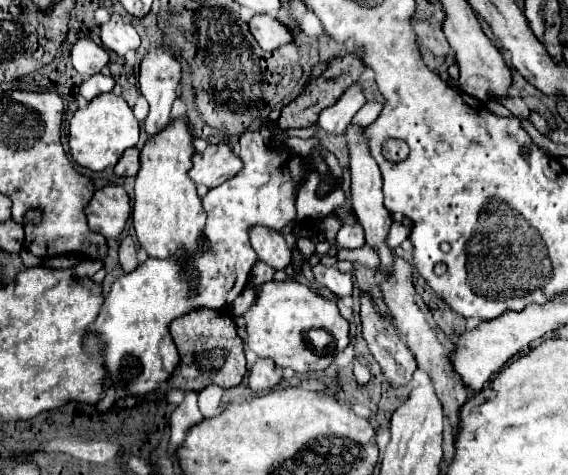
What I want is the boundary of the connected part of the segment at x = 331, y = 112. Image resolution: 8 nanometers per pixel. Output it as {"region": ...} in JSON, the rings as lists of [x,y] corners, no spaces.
{"region":[[[353,84],[345,90],[345,94],[333,106],[321,110],[317,126],[327,134],[341,136],[345,122],[349,122],[349,118],[353,118],[363,104],[365,104],[365,98],[361,94],[361,86]]]}

